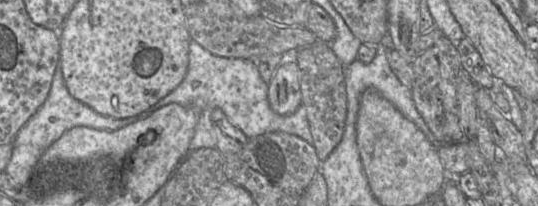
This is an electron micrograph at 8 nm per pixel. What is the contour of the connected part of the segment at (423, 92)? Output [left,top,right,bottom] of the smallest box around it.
[411,36,463,143]

